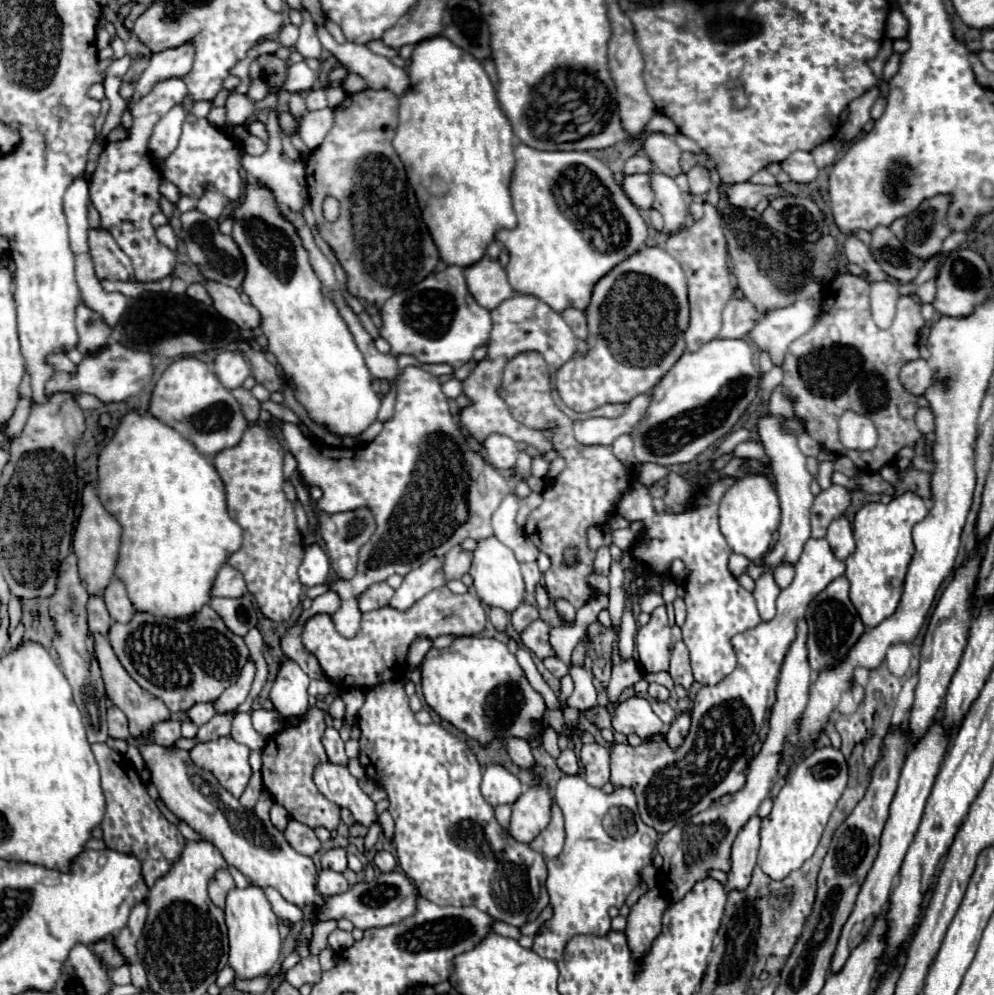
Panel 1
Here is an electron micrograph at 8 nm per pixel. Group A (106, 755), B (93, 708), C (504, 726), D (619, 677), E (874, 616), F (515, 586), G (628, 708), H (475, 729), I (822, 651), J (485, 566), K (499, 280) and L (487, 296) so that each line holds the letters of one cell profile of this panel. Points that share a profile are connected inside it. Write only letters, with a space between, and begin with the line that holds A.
A
B
C H
D
E
F J
G
I
K L

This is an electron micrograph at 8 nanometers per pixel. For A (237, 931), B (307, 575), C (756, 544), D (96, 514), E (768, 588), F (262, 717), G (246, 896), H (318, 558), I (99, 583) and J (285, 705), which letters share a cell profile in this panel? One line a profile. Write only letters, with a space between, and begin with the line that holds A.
A G
B H
C
D I
E
F
J

